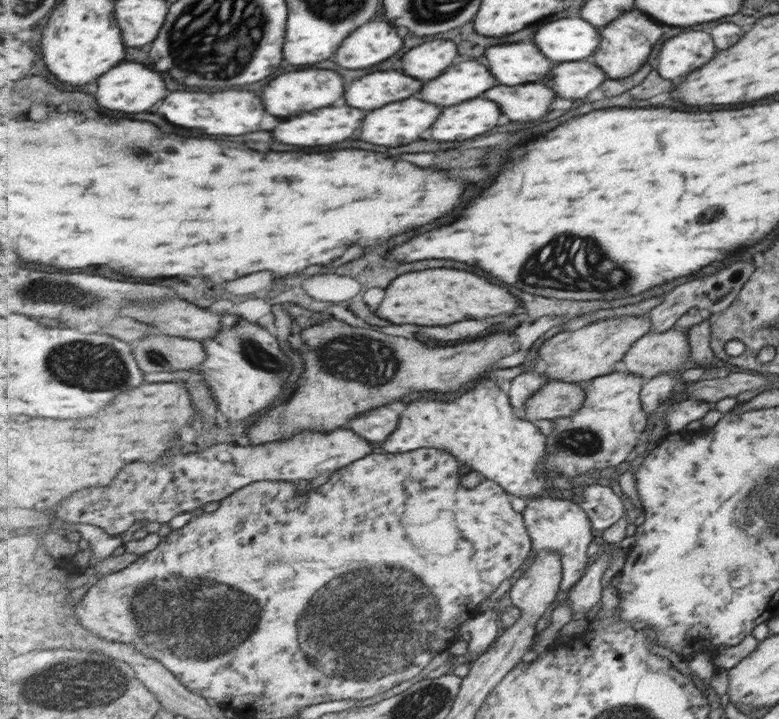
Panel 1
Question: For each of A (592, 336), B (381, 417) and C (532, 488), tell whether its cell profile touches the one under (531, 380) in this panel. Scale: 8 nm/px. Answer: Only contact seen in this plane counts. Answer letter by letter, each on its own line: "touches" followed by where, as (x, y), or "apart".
A: touches (546, 376)
B: apart
C: touches (514, 408)

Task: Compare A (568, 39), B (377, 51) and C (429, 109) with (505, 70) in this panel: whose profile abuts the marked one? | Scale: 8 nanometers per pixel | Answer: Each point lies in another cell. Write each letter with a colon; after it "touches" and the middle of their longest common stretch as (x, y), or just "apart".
A: touches (543, 53)
B: apart
C: apart

